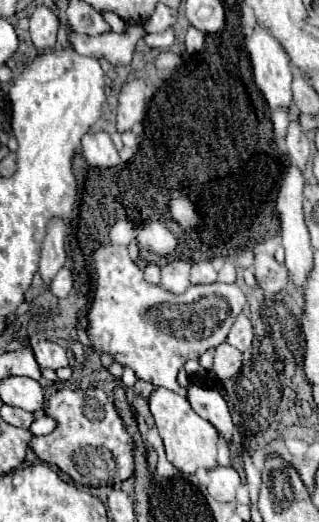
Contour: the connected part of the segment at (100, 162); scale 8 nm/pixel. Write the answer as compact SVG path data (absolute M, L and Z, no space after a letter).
M88 131L82 137L82 157L92 167L116 167L120 163L118 151L108 131Z

